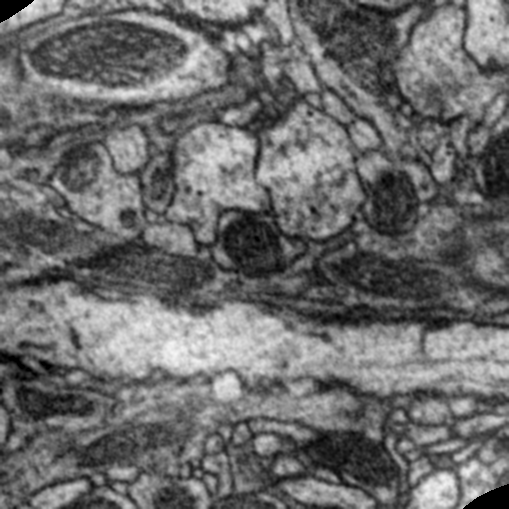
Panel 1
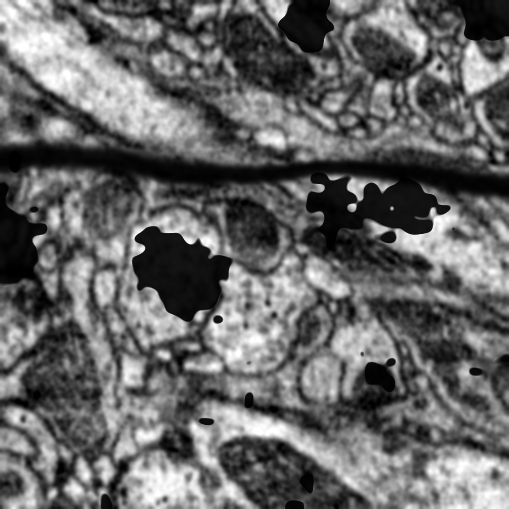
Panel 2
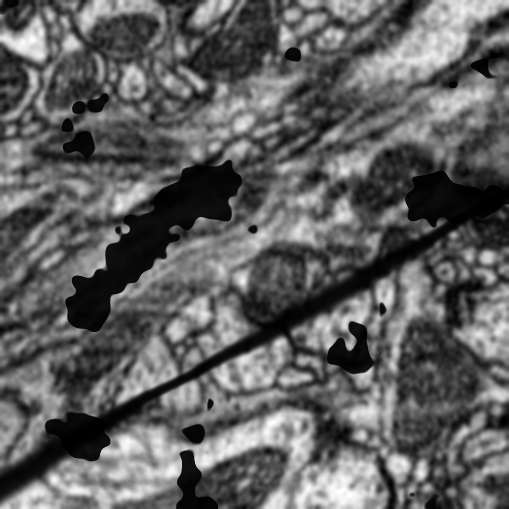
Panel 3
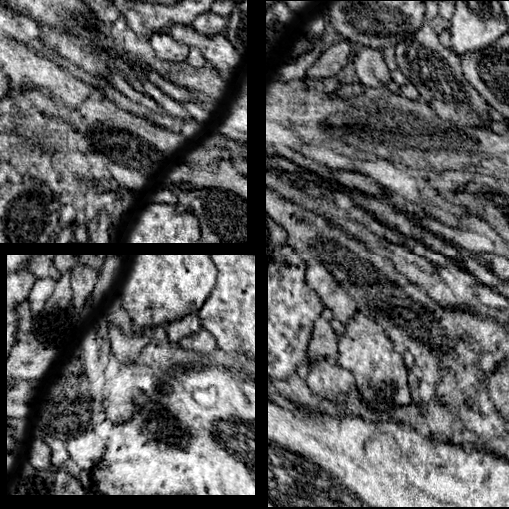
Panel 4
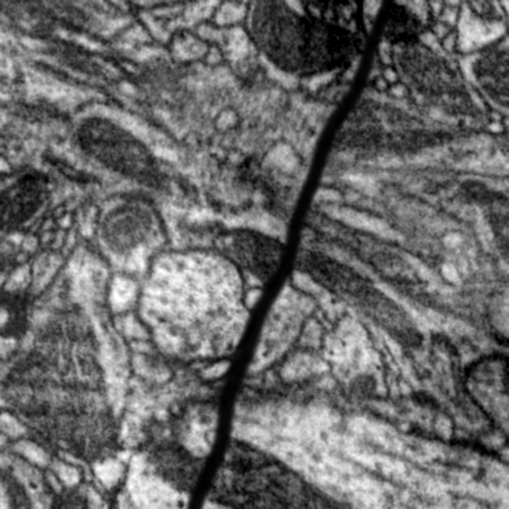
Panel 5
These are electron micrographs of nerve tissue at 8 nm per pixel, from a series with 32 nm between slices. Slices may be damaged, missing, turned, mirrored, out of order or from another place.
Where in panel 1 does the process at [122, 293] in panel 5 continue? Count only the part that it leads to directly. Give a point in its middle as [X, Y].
[365, 139]

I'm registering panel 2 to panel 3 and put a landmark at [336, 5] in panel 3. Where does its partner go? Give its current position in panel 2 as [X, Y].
[158, 29]

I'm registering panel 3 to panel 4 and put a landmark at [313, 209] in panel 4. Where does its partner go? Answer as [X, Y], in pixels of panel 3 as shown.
[205, 240]

